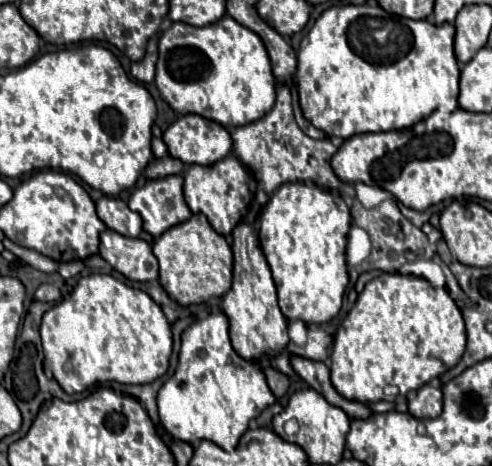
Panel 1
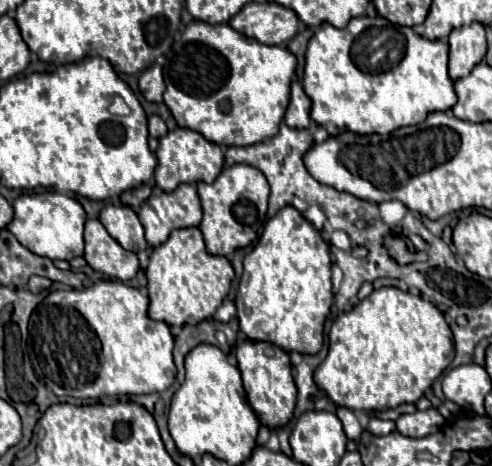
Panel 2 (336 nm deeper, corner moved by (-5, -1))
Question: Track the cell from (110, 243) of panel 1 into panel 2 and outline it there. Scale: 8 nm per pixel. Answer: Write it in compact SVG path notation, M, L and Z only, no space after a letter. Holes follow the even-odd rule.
M88 220L88 226L84 230L84 242L86 242L84 258L96 272L122 282L128 282L138 274L140 270L138 256L134 252L124 250L106 232L100 220Z

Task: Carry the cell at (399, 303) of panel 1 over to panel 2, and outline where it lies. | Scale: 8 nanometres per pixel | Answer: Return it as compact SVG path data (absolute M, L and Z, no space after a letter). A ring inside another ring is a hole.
M392 286L380 288L374 290L368 298L360 300L350 312L344 312L336 318L330 330L328 356L316 368L316 382L320 382L320 388L324 388L328 398L338 406L364 412L388 410L404 402L416 402L452 362L452 354L452 330L436 304Z

